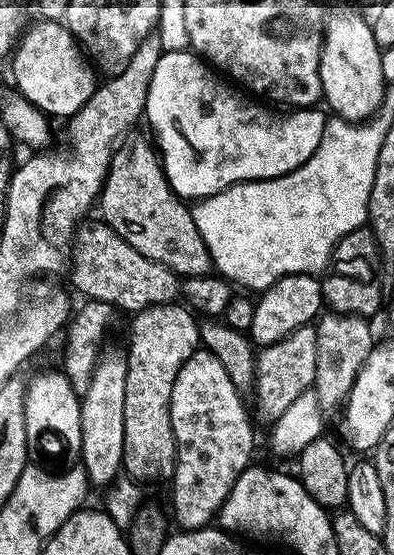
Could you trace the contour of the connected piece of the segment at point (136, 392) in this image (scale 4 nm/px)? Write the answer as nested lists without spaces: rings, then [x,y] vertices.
[[[178,302],[146,307],[136,312],[132,319],[129,349],[125,351],[127,371],[122,468],[136,481],[170,480],[175,473],[176,455],[175,434],[172,433],[172,418],[169,417],[173,383],[181,365],[200,348],[199,323],[194,312]]]

